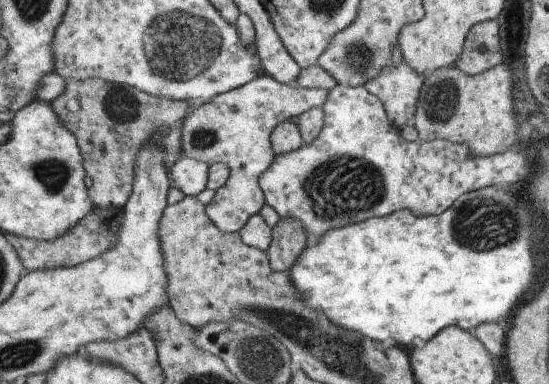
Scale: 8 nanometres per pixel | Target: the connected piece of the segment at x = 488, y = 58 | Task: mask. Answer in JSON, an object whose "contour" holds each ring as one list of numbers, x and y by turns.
{"contour":[[497,19,479,22,466,38,462,54,452,66,458,67,463,73,475,76,503,62,499,45,499,26]]}

